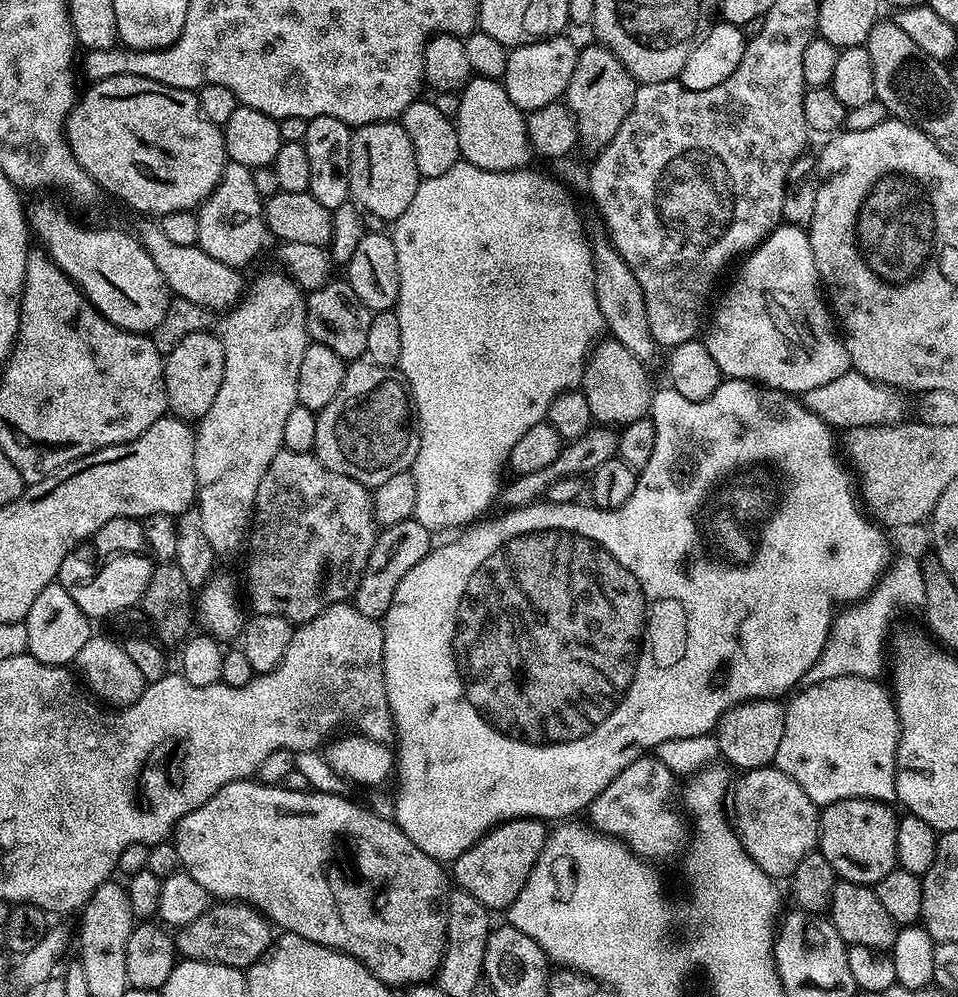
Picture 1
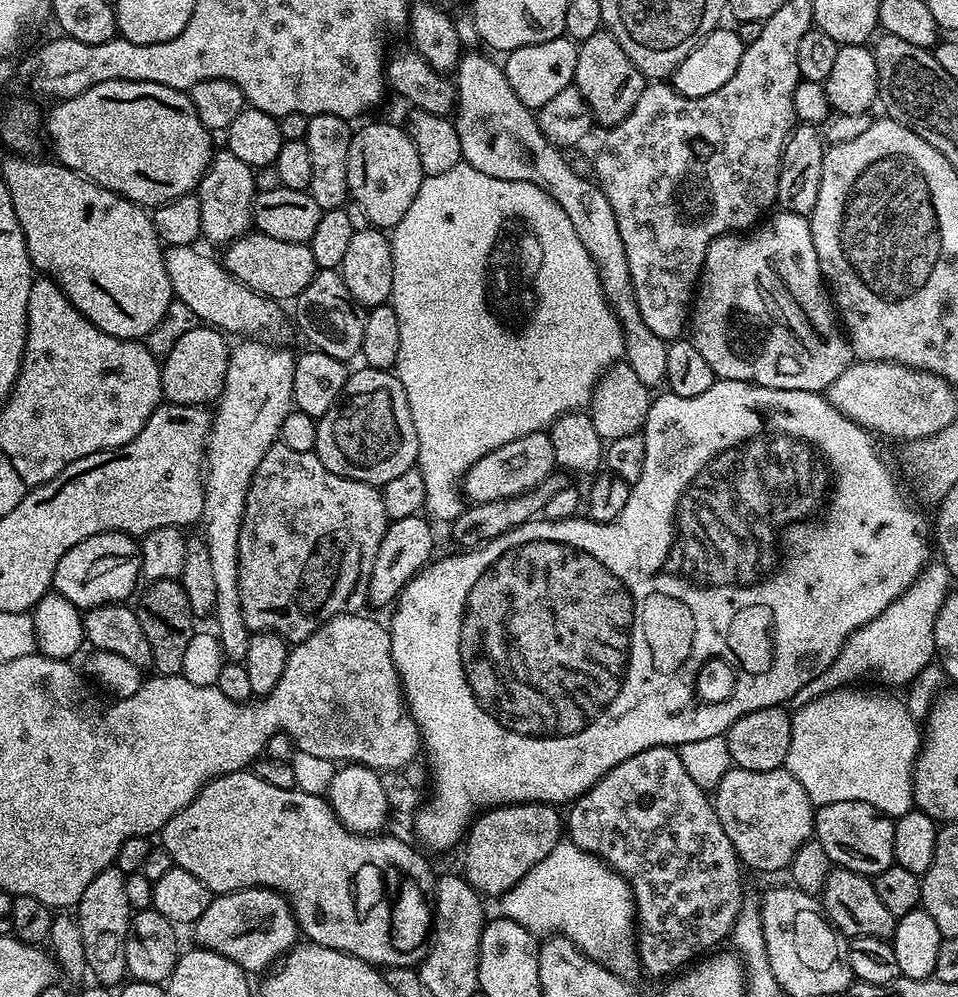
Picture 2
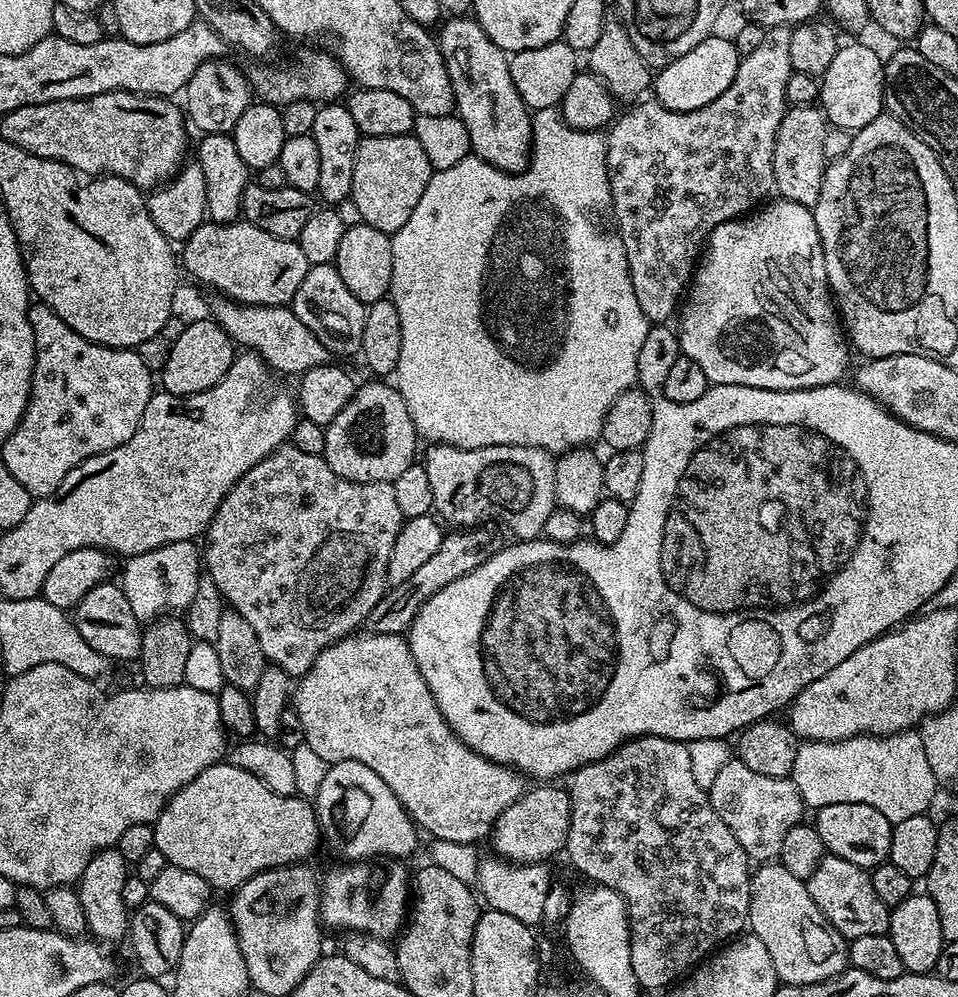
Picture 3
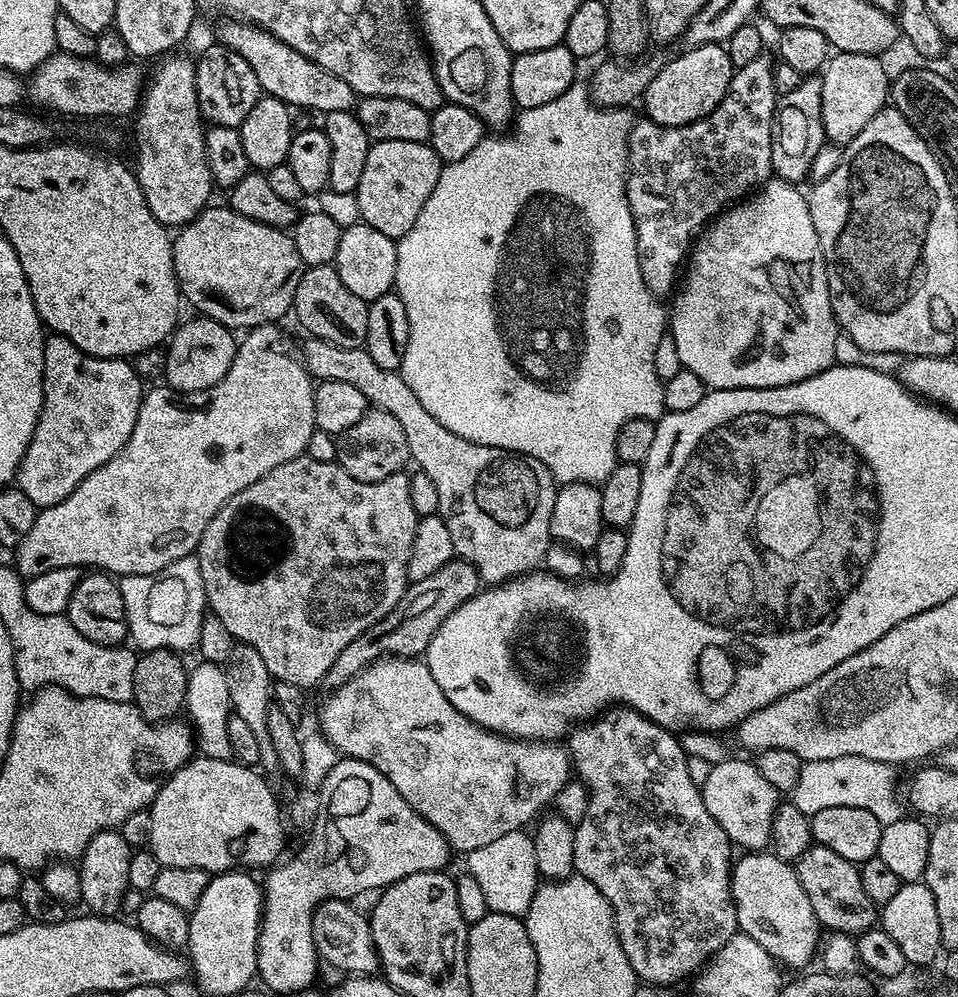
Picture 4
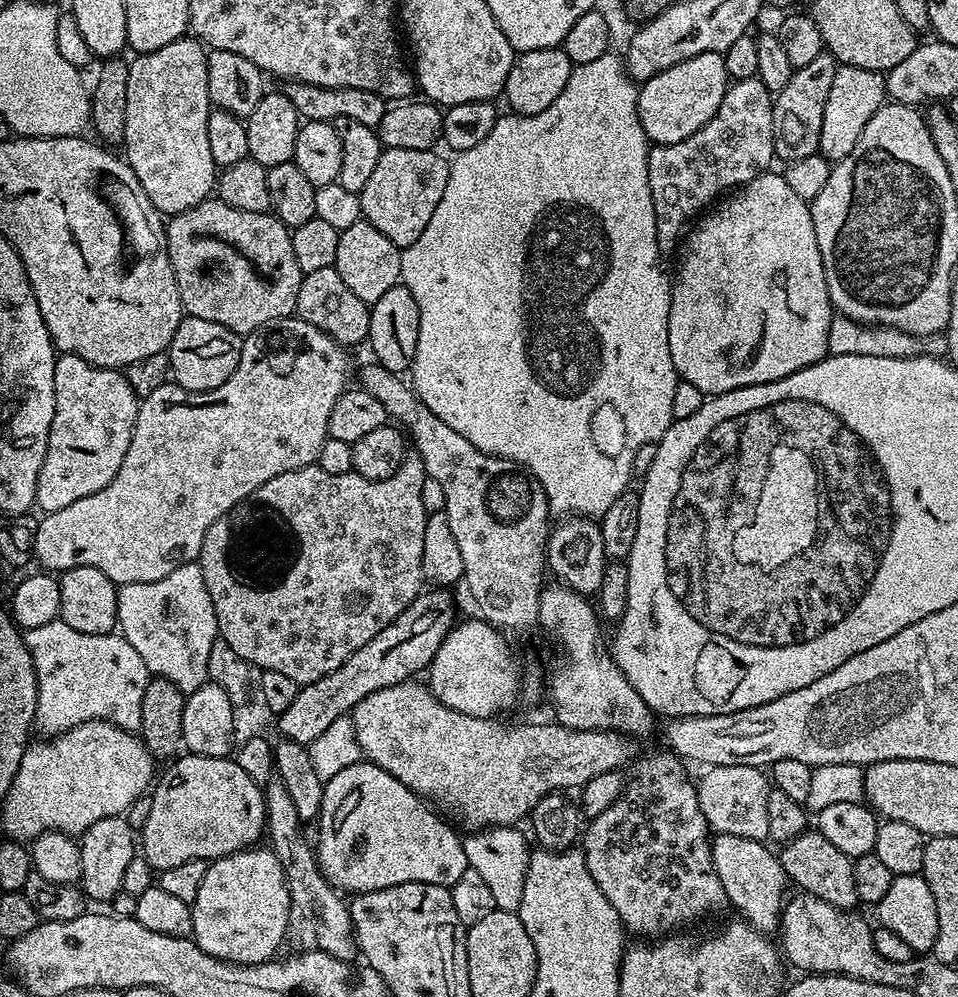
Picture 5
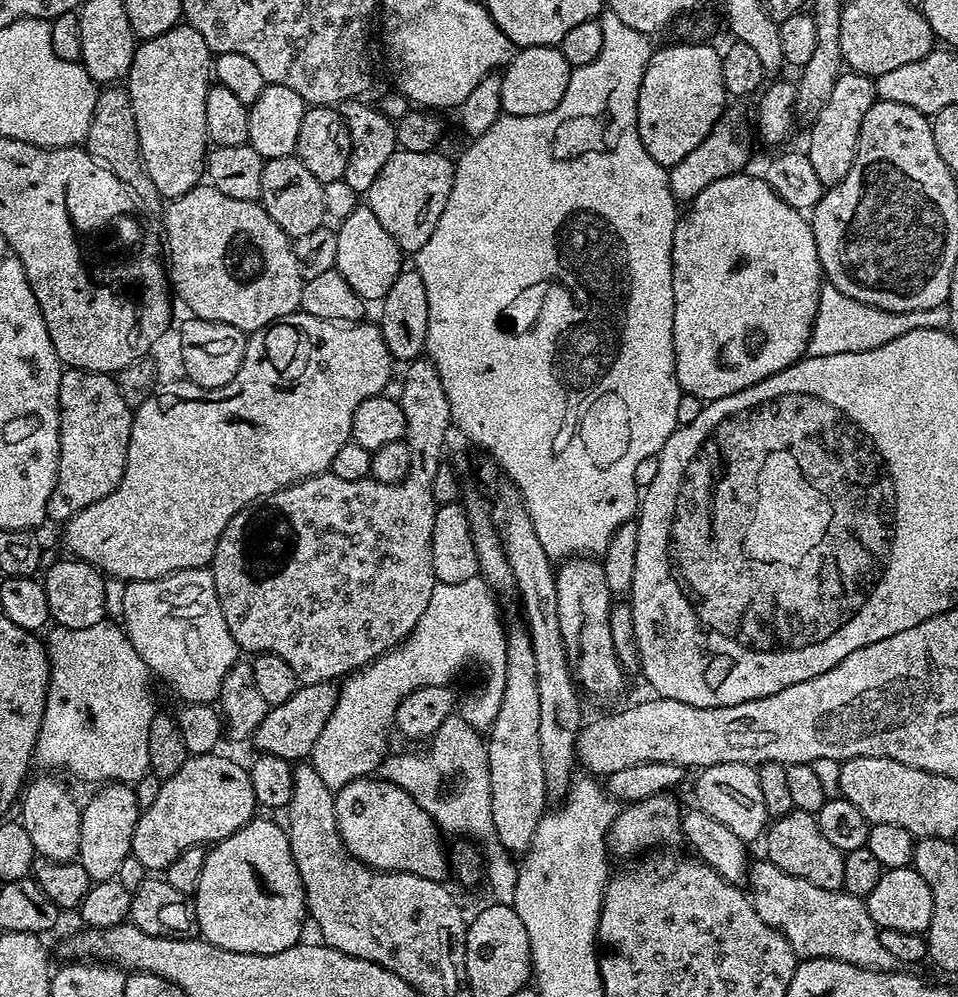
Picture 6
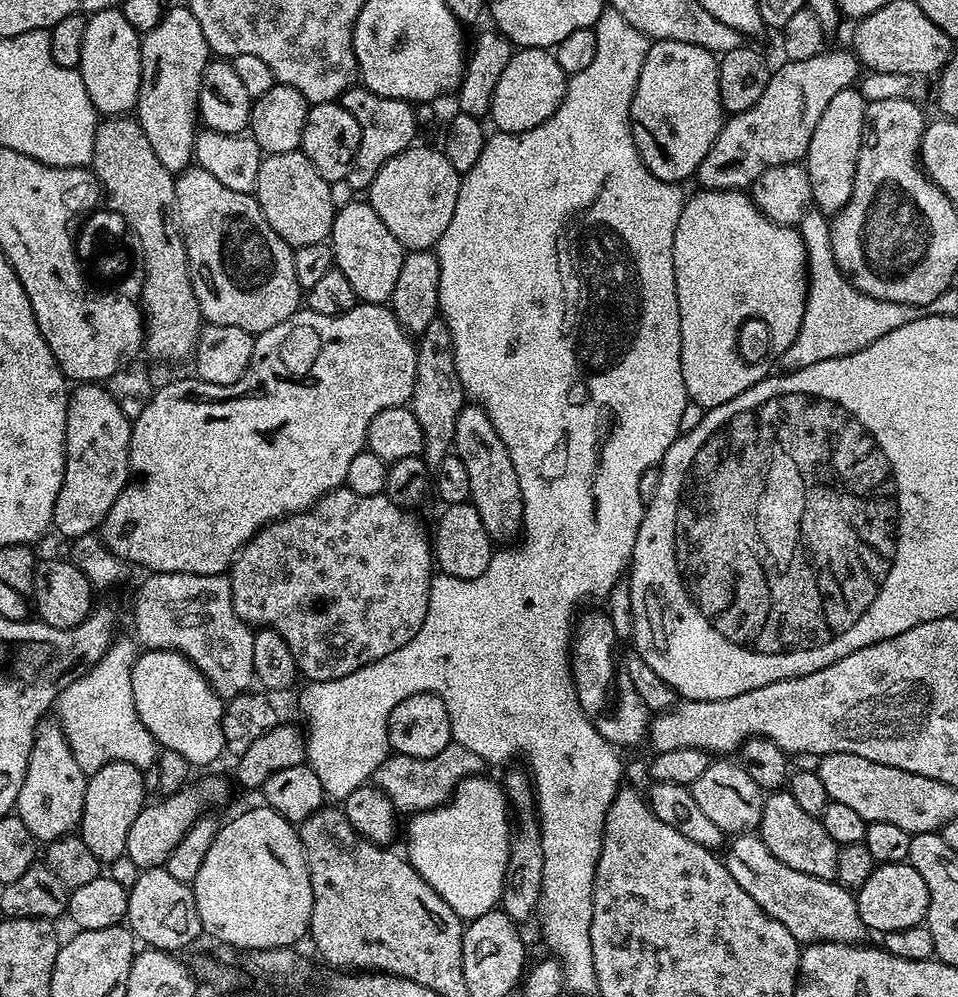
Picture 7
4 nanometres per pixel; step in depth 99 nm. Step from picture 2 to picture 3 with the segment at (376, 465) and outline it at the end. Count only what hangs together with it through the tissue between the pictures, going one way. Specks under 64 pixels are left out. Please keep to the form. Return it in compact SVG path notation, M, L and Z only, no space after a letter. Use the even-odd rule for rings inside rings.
M372 378L369 381L369 384L361 383L357 387L350 402L346 402L346 406L342 406L342 410L338 410L338 418L334 418L334 422L330 422L325 427L326 446L323 458L330 466L330 470L334 470L334 474L347 480L363 484L383 480L391 482L398 478L398 474L402 474L402 470L406 470L406 466L410 466L417 459L418 433L410 418L410 410L406 410L406 402L400 391L391 383L380 378Z

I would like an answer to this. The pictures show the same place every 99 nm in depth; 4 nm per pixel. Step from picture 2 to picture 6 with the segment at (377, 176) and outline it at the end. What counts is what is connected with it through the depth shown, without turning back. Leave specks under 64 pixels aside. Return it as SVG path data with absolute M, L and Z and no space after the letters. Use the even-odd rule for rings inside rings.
M398 150L390 162L378 170L374 186L370 186L366 193L366 207L374 210L378 222L382 222L390 238L398 242L400 251L405 254L414 254L426 246L430 234L434 234L434 226L438 226L438 218L442 218L442 210L446 210L452 189L454 164L441 152L410 153Z

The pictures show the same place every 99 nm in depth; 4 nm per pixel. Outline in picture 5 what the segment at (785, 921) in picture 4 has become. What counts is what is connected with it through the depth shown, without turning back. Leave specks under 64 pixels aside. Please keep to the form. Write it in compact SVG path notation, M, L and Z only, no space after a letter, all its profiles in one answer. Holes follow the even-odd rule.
M716 834L712 836L712 857L718 882L722 882L725 901L737 908L739 919L745 920L751 928L757 928L765 934L772 934L780 927L780 913L790 888L788 875L782 870L782 862L775 851L768 849L767 843L750 838L738 838L734 834Z

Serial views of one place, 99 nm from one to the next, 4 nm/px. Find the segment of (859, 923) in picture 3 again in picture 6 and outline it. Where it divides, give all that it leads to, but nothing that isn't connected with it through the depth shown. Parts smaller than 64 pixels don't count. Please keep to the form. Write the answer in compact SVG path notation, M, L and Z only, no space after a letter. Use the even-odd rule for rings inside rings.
M797 812L773 819L766 829L762 845L766 851L766 859L778 870L790 874L794 878L806 878L813 886L822 886L822 890L843 889L842 873L844 870L844 853L833 846L818 830L818 822L811 812Z

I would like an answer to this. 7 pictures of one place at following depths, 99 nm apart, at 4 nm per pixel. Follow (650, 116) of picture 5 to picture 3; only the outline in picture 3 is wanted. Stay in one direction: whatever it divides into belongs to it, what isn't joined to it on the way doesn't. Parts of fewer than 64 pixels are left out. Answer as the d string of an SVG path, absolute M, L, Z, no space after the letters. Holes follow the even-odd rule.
M719 34L708 36L702 42L698 42L694 50L686 50L682 58L674 58L674 62L670 62L655 73L654 98L659 104L666 106L666 110L675 112L698 110L714 102L714 98L718 98L718 94L724 93L726 86L734 82L734 74L738 74L740 58L740 51L729 37L727 40Z

